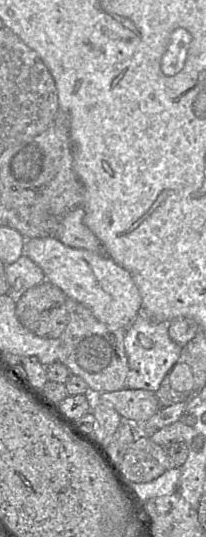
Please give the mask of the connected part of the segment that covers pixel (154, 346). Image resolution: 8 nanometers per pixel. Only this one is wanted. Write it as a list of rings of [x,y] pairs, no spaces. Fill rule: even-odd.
[[[140,314],[126,328],[124,339],[125,351],[128,357],[129,373],[124,389],[145,389],[156,392],[169,371],[180,357],[182,347],[169,336],[170,322],[153,322]]]

